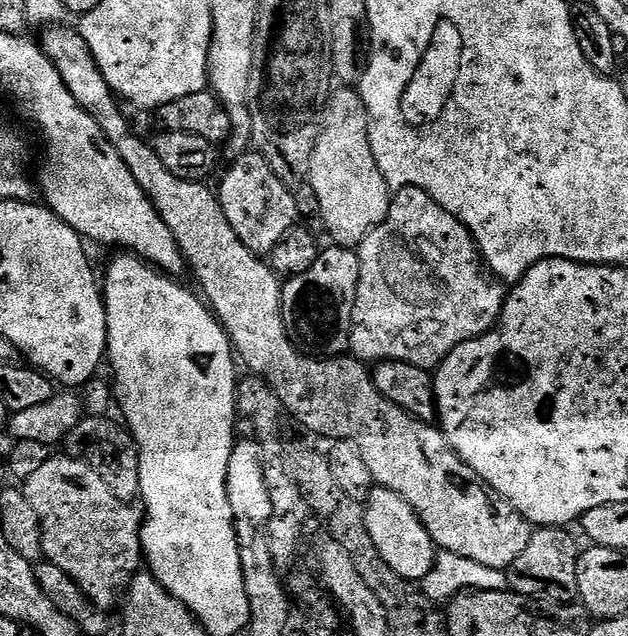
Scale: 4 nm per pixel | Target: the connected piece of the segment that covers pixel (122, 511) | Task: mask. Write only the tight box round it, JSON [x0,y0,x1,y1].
[22,456,143,612]

